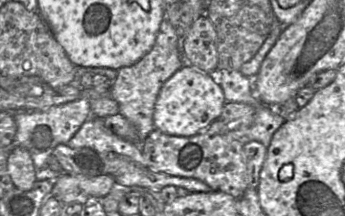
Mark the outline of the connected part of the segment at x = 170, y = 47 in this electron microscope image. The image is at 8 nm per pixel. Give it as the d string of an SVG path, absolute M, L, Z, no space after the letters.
M164 17L152 49L132 66L117 70L117 76L110 86L110 96L118 103L119 113L138 130L140 146L155 129L154 107L162 85L185 64L179 50L179 38L171 23Z

